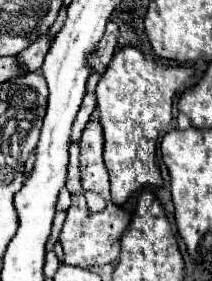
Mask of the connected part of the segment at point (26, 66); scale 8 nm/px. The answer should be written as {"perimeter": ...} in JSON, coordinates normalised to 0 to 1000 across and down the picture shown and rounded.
{"perimeter":[[[203,121],[137,171],[118,171],[99,192],[80,192],[80,206],[99,206],[99,263],[90,270],[175,256],[193,242],[193,221],[203,221],[222,178],[231,178],[231,128]]]}

